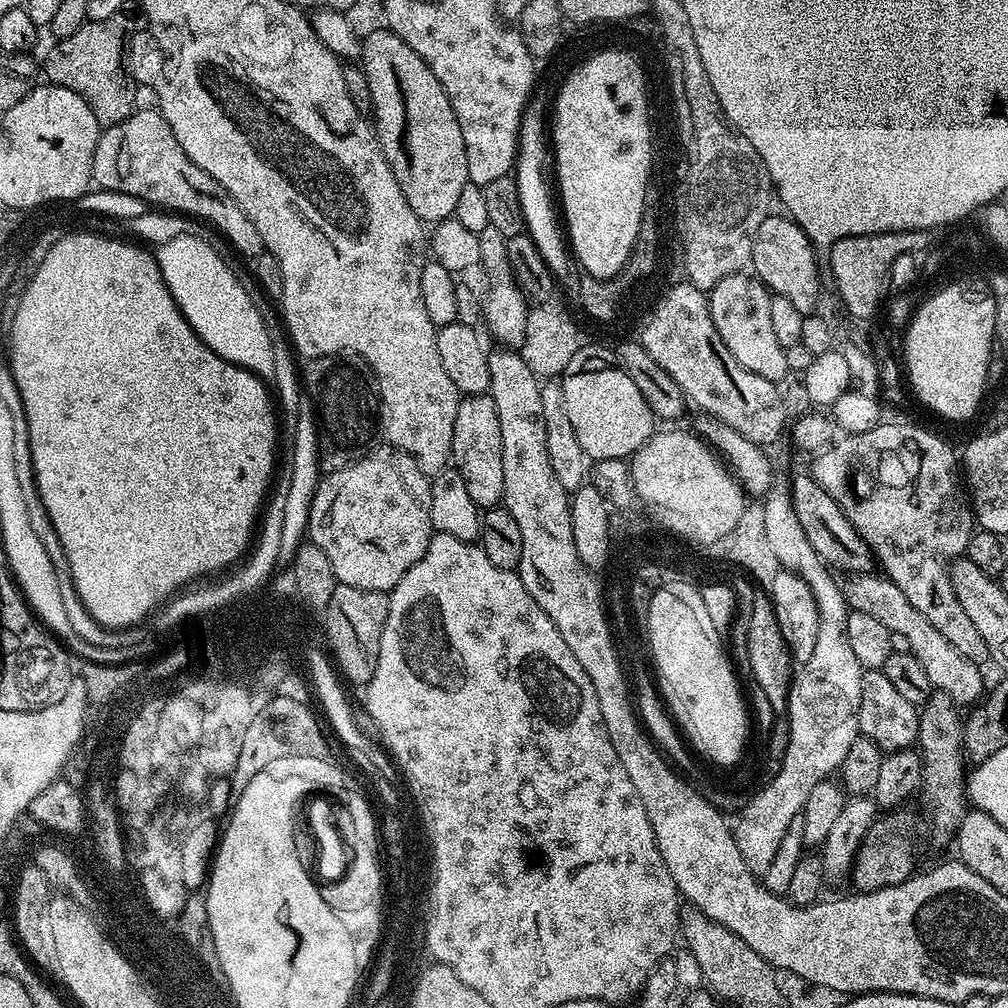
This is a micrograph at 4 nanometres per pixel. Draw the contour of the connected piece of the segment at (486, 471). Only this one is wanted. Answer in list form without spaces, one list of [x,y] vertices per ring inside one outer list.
[[[491,395],[464,396],[454,418],[451,463],[462,474],[470,498],[482,509],[495,508],[504,498],[502,478],[502,426],[498,426],[498,410]]]

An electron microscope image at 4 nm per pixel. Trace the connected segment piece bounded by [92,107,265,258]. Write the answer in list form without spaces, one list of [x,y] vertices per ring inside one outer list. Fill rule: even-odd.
[[[155,107],[133,111],[122,122],[101,131],[100,141],[92,159],[92,179],[97,189],[121,192],[140,198],[148,206],[171,210],[197,221],[213,224],[244,256],[255,258],[265,251],[262,234],[246,218],[246,214],[230,198],[221,184],[214,182],[206,170],[194,166],[178,146],[174,130]],[[157,204],[157,205],[156,205]]]

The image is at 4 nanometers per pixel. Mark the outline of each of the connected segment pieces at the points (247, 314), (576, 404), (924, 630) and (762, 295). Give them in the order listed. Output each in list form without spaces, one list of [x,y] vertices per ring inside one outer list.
[[[196,234],[175,236],[172,240],[159,245],[155,253],[160,272],[164,275],[166,286],[176,299],[176,305],[182,310],[182,314],[188,319],[192,329],[224,360],[228,360],[231,364],[239,364],[240,367],[256,373],[261,378],[275,377],[274,350],[272,349],[274,337],[268,333],[268,328],[264,325],[255,302],[248,297],[248,292],[240,285],[239,278],[228,269],[227,262],[206,241],[199,240],[198,237],[199,235]]]
[[[585,346],[570,358],[568,373],[562,380],[566,414],[570,417],[570,426],[574,426],[574,434],[578,434],[578,442],[589,461],[627,461],[654,434],[654,417],[650,406],[646,406],[646,398],[642,398],[638,386],[634,386],[630,374],[626,374],[623,368],[588,368],[592,360],[599,356],[598,349]]]
[[[873,571],[858,572],[848,574],[843,577],[842,589],[849,609],[862,614],[871,614],[876,621],[882,622],[886,630],[894,634],[902,634],[910,641],[910,650],[918,662],[922,662],[922,670],[926,670],[926,678],[930,678],[933,689],[945,691],[957,706],[972,706],[985,695],[984,680],[980,677],[981,665],[975,664],[966,654],[958,654],[934,626],[930,626],[930,621],[910,606],[906,594],[894,586],[894,582],[889,580],[887,575],[875,574]]]
[[[747,271],[735,272],[722,282],[718,282],[707,293],[710,318],[722,334],[722,342],[726,342],[726,350],[746,366],[746,370],[754,370],[762,378],[780,382],[784,371],[788,368],[789,353],[778,342],[770,319],[770,302],[772,293],[762,281]]]

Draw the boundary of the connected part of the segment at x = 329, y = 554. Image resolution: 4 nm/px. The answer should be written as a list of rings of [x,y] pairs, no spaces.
[[[373,447],[342,470],[327,473],[321,479],[310,506],[308,536],[312,542],[322,547],[323,554],[330,560],[330,566],[334,566],[334,574],[339,583],[358,586],[362,590],[391,593],[402,574],[406,574],[414,562],[424,557],[434,529],[430,518],[429,477],[424,475],[410,454],[401,452],[399,448],[383,447]]]

